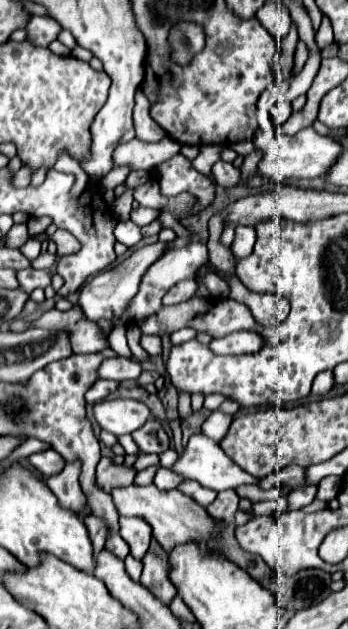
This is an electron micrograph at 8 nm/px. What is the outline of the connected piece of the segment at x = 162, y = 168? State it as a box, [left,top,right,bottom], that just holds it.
[156,153,214,209]

